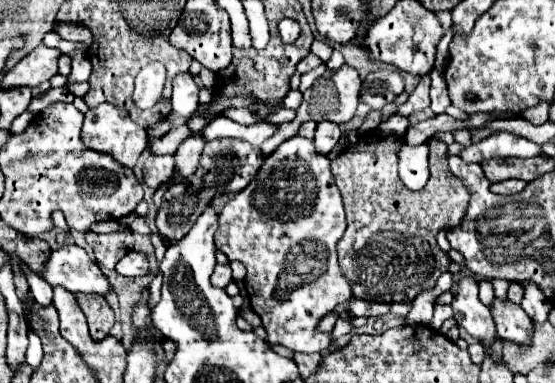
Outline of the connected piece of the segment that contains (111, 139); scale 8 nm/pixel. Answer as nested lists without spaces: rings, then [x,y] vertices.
[[[100,105],[96,109],[90,109],[84,117],[84,129],[82,129],[82,141],[100,153],[108,153],[110,157],[114,157],[120,165],[132,169],[138,161],[138,157],[142,155],[142,151],[148,145],[148,133],[144,127],[136,125],[130,115],[116,107],[116,105]]]

